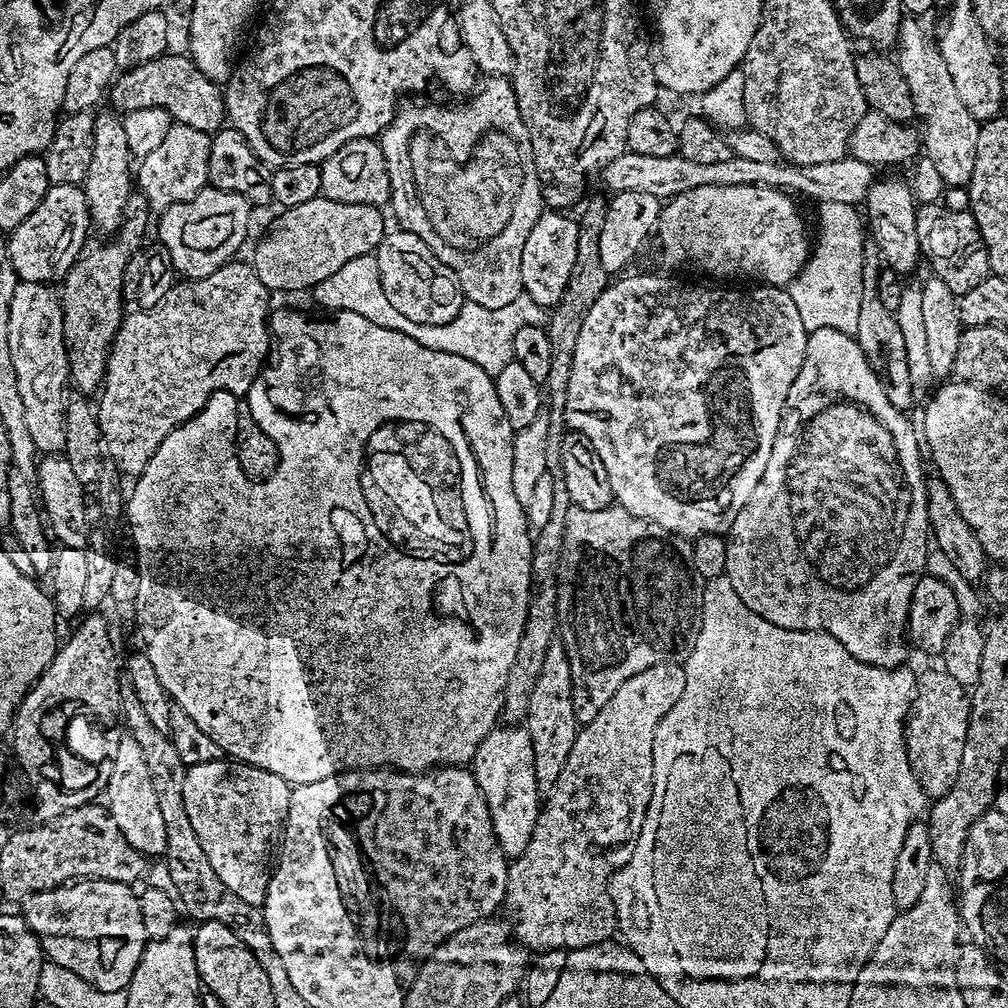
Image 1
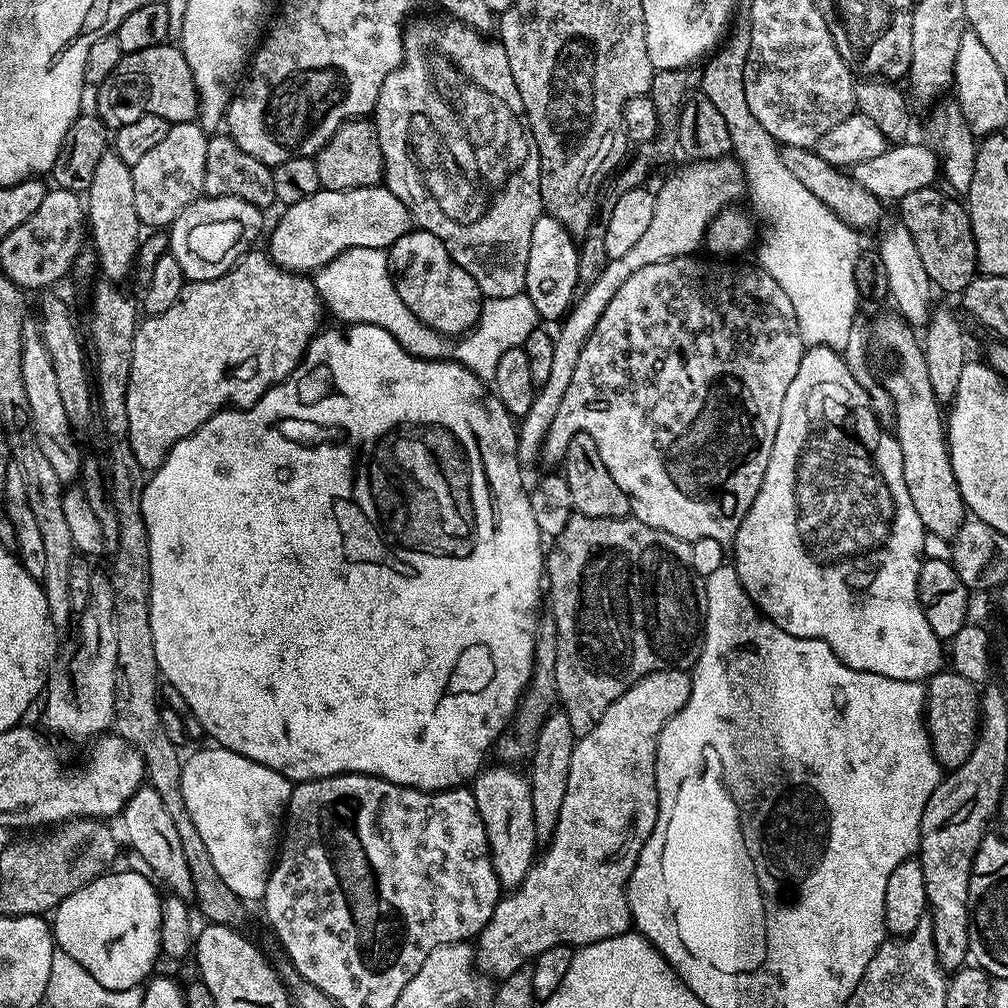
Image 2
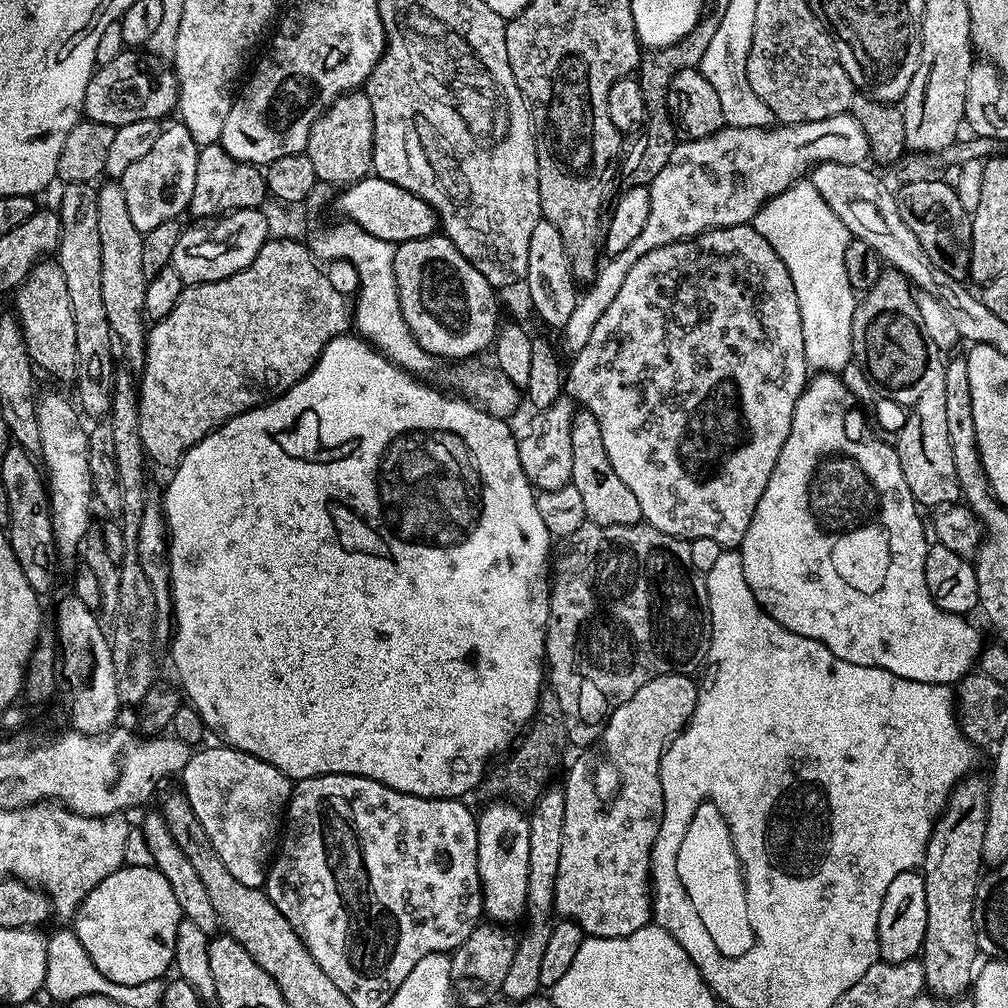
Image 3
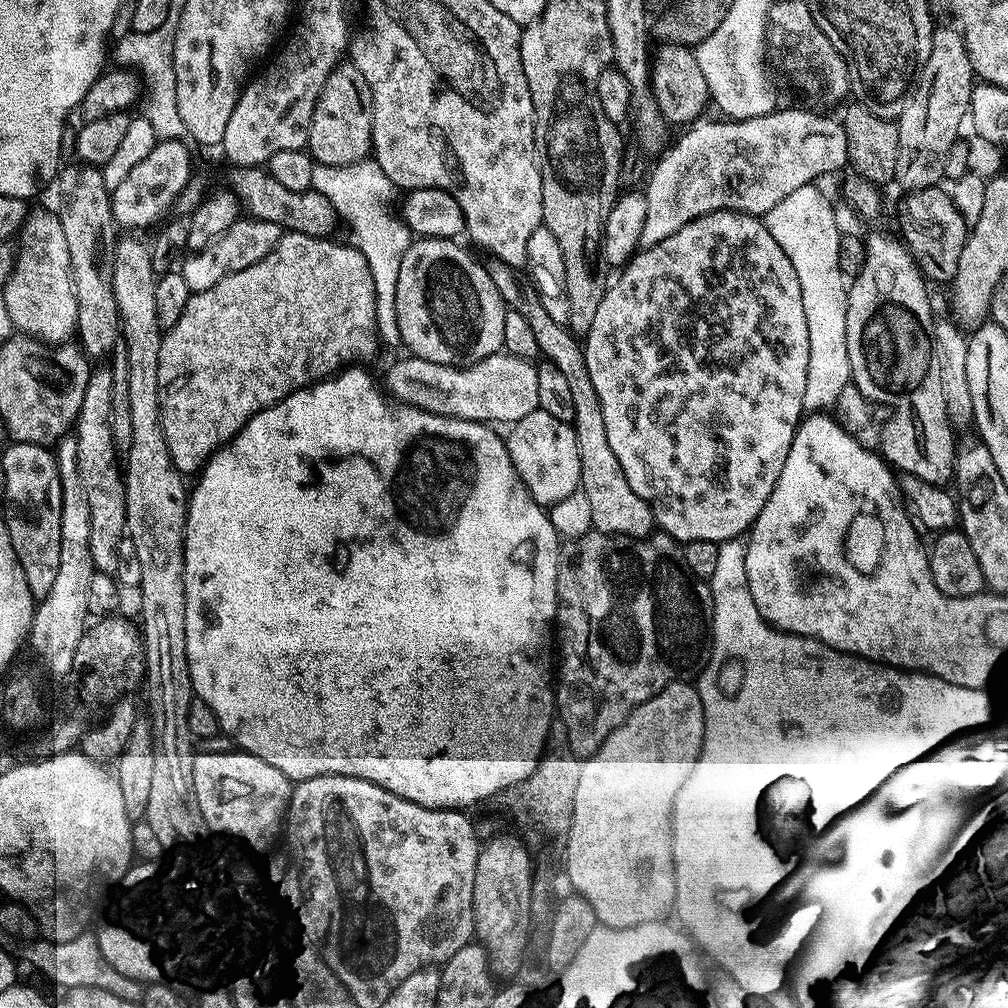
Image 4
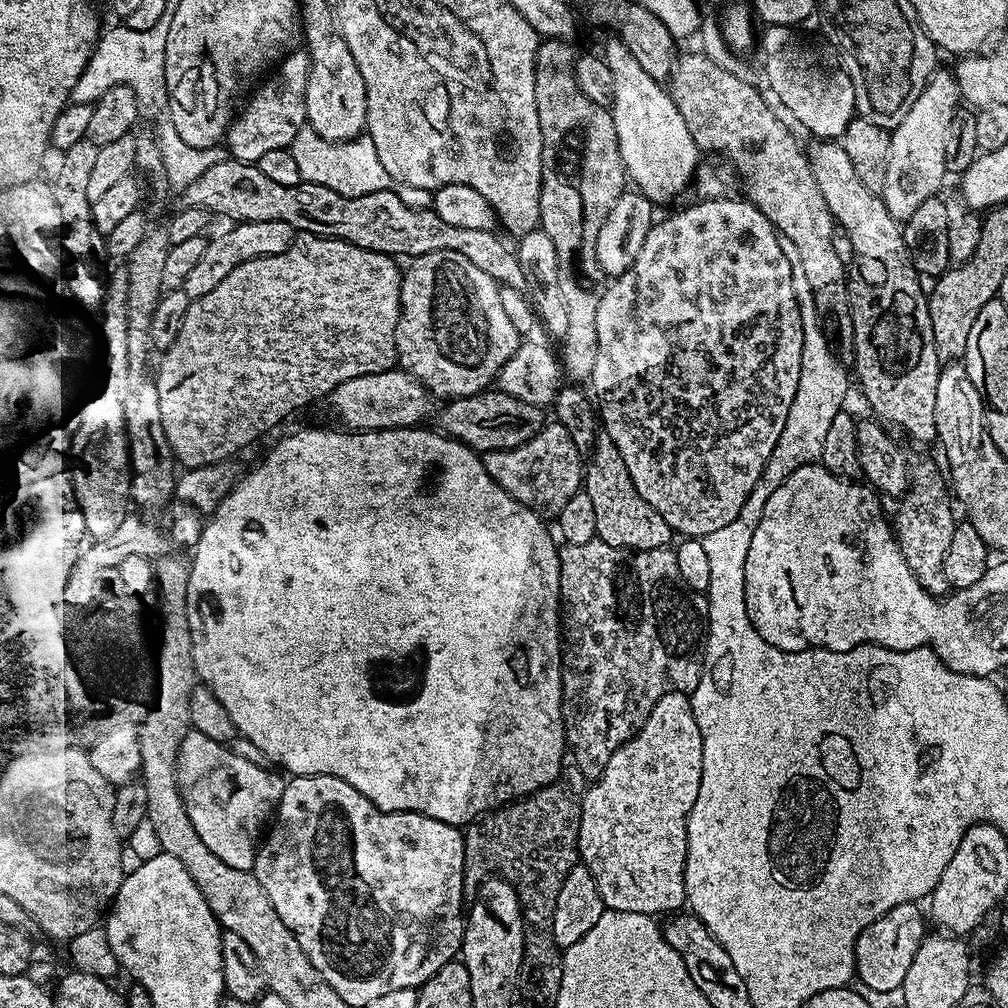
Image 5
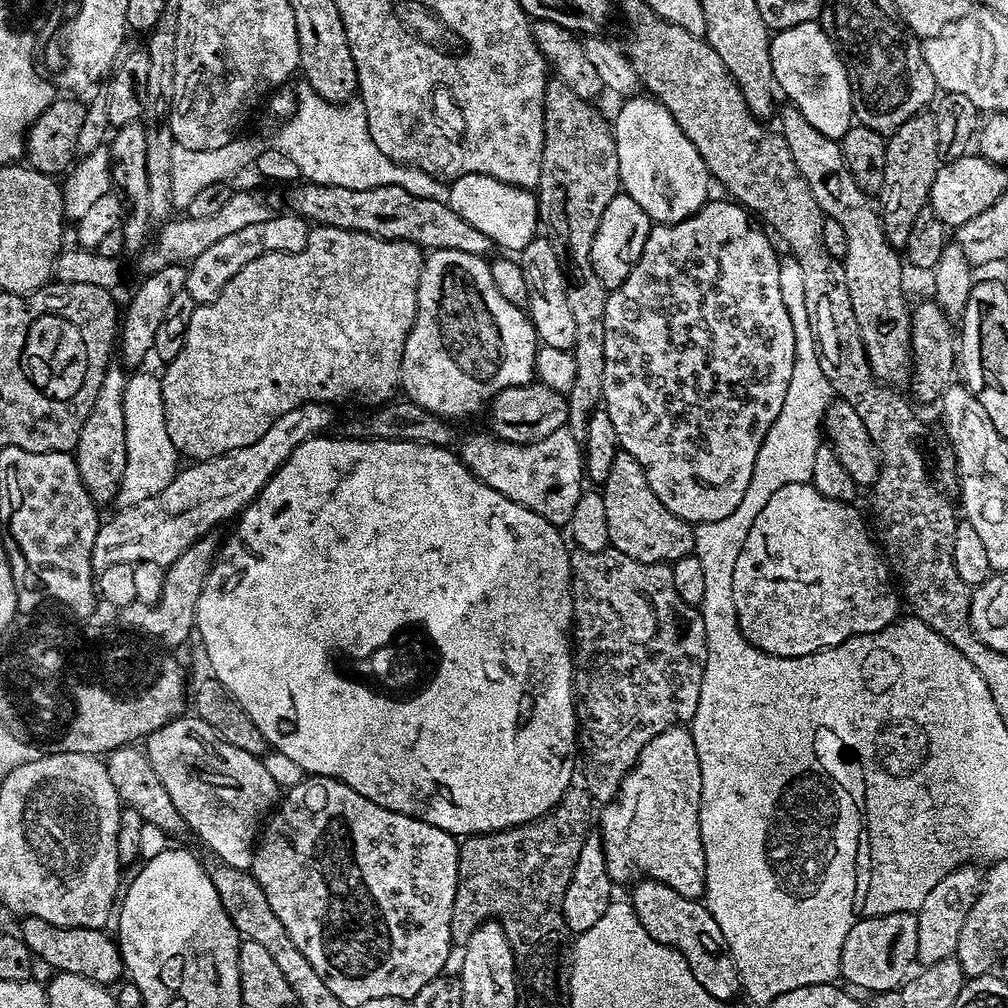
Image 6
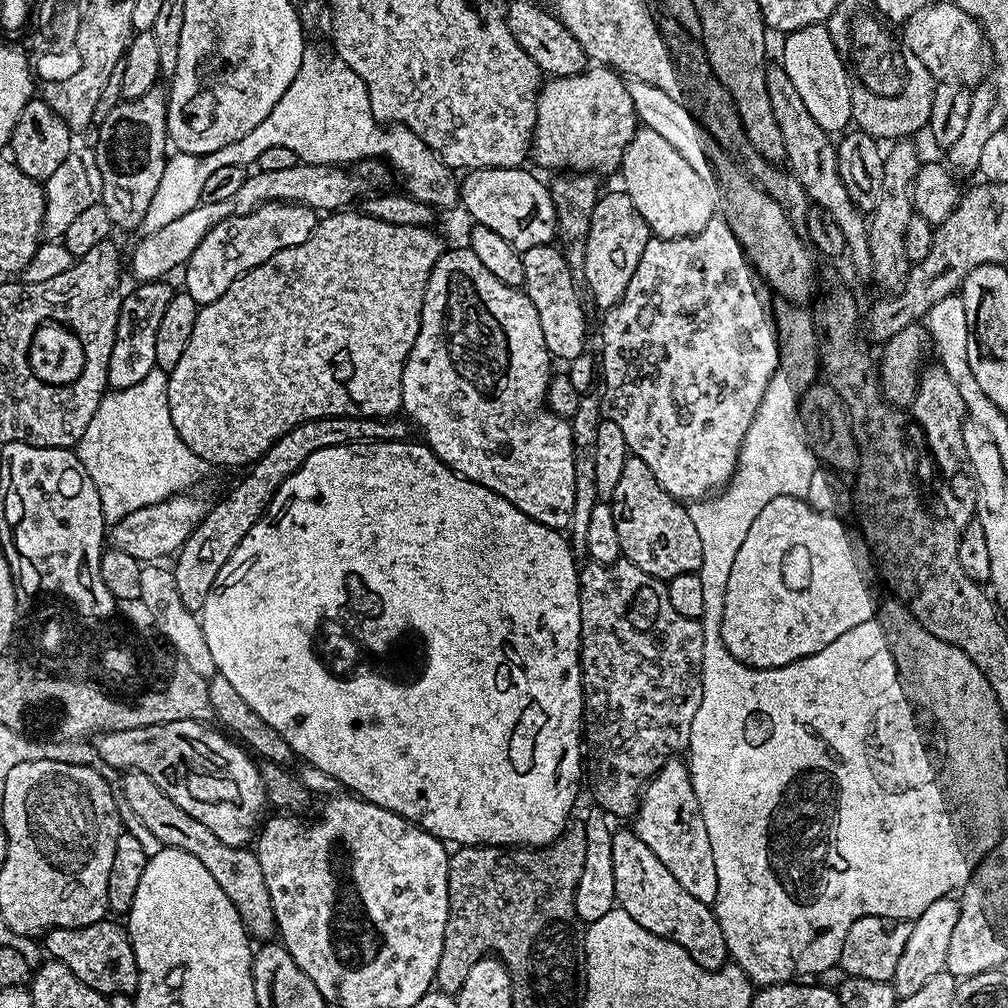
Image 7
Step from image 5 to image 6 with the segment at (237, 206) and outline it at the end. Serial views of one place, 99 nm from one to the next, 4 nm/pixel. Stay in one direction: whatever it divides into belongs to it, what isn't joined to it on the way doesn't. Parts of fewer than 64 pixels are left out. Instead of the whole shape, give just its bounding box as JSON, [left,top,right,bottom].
[288,182,494,257]

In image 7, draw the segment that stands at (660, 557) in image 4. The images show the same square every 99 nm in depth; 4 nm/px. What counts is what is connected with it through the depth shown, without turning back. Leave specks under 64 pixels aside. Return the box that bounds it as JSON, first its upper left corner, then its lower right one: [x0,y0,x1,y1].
[579,559,704,817]

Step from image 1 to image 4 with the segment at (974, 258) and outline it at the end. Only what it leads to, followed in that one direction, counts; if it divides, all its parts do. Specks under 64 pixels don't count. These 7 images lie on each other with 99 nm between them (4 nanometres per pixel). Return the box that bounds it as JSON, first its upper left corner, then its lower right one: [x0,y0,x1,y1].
[900,187,968,281]

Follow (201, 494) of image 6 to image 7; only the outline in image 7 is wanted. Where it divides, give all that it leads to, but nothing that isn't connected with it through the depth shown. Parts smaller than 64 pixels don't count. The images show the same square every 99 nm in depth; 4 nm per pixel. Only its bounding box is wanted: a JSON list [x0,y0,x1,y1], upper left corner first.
[110,494,206,562]

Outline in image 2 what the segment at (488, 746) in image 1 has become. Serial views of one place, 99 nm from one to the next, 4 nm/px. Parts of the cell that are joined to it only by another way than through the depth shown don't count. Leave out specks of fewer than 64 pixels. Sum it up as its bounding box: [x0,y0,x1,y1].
[470,766,538,890]

